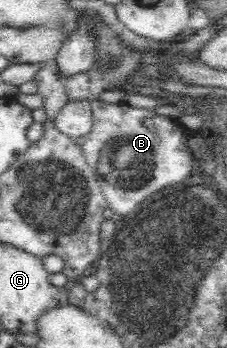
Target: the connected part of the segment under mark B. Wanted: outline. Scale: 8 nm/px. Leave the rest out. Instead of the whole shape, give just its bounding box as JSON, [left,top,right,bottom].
[73,99,195,221]

